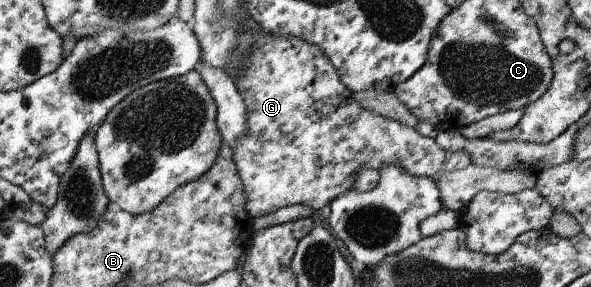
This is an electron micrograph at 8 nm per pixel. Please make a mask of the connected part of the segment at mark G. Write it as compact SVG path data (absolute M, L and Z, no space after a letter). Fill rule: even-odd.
M262 30L252 33L250 39L250 47L248 47L250 55L242 57L241 61L243 66L239 69L240 75L235 82L235 88L243 96L243 102L246 104L248 115L247 134L233 147L232 159L235 160L239 178L243 182L243 191L246 193L244 207L246 208L246 213L251 218L259 218L260 216L271 214L273 211L279 210L284 206L297 204L308 206L311 210L314 210L315 207L320 209L320 207L324 207L325 204L330 203L335 197L338 197L343 191L351 189L357 172L365 165L375 170L379 170L383 165L398 165L413 176L427 177L430 179L436 177L436 174L446 161L447 153L435 140L416 132L412 125L404 124L398 119L391 120L385 118L374 113L372 110L366 109L366 107L362 109L353 98L352 92L339 79L339 74L331 64L331 60L323 54L323 51L319 47L311 43L306 43L304 40L299 40L298 38L286 38L284 36L268 34Z

